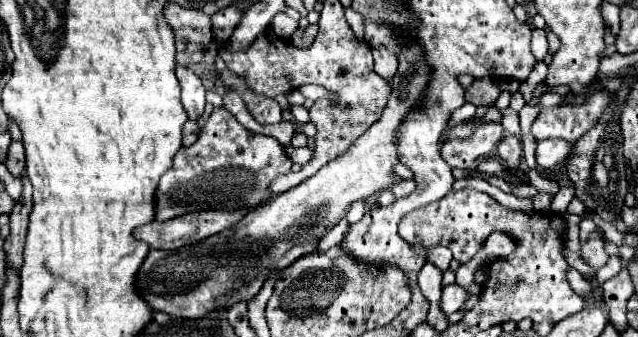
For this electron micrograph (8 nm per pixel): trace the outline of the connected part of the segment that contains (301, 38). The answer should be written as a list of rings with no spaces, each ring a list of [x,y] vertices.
[[[310,23],[310,25],[306,25],[306,27],[296,29],[296,31],[292,33],[290,41],[292,41],[292,45],[296,45],[296,47],[308,47],[308,45],[314,41],[316,33],[318,33],[318,25],[316,25],[316,23]]]

